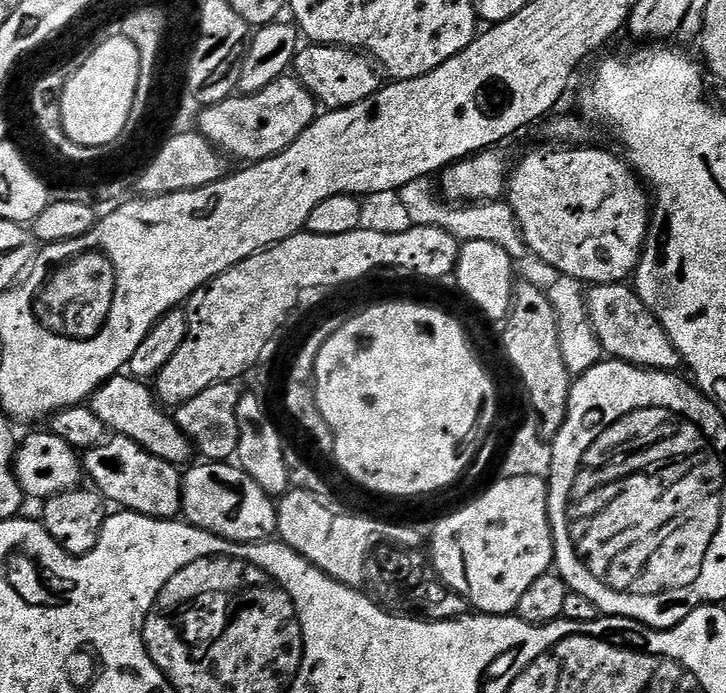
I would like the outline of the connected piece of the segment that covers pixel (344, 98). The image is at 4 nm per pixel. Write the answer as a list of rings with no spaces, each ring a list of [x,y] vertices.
[[[309,43],[304,47],[296,53],[294,75],[306,90],[310,90],[317,105],[328,110],[345,108],[370,98],[382,87],[382,80],[376,77],[377,65],[367,55],[351,48],[336,48],[332,44]]]

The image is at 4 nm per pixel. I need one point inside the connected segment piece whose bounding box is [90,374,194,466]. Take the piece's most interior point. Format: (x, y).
(128, 407)

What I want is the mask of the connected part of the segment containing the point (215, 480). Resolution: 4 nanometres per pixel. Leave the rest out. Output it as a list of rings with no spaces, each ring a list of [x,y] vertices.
[[[199,462],[193,463],[182,476],[180,485],[180,510],[183,519],[196,528],[206,530],[210,534],[218,534],[218,538],[226,538],[239,544],[256,544],[277,535],[276,506],[277,501],[250,478],[239,466],[232,462]]]

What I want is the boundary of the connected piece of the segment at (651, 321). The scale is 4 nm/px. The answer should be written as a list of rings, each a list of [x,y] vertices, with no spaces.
[[[624,282],[594,284],[587,289],[586,299],[588,321],[594,326],[598,342],[611,359],[624,360],[628,364],[638,364],[642,368],[657,370],[676,370],[681,367],[682,361],[674,342],[670,342],[658,318],[650,314],[650,310],[640,301],[635,287]]]

